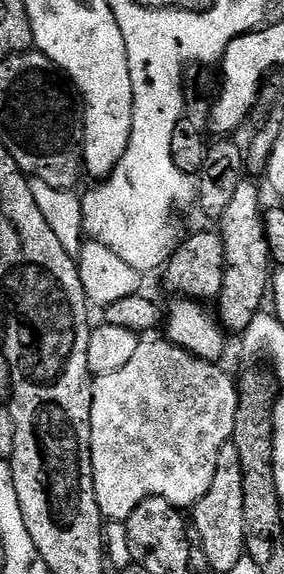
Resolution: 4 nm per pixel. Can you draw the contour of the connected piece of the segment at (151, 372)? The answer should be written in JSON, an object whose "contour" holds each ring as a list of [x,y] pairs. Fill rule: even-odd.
{"contour":[[[153,338],[142,339],[139,350],[135,350],[134,356],[131,358],[131,362],[127,362],[127,366],[123,366],[123,370],[115,370],[115,374],[103,374],[96,377],[92,381],[93,386],[93,401],[91,402],[91,466],[93,467],[93,477],[95,478],[95,498],[99,502],[99,510],[102,517],[106,521],[109,520],[121,520],[117,522],[128,521],[131,513],[134,512],[137,507],[144,502],[147,498],[152,496],[158,496],[159,498],[167,498],[167,502],[171,502],[175,507],[182,510],[192,509],[193,505],[198,502],[207,494],[207,490],[211,490],[211,482],[215,482],[215,468],[219,466],[219,454],[223,450],[223,446],[230,443],[233,439],[233,431],[235,430],[235,418],[237,417],[237,407],[239,406],[239,398],[237,397],[237,384],[235,380],[232,380],[223,369],[217,368],[218,366],[211,360],[200,360],[197,356],[192,356],[187,350],[183,350],[177,344],[169,343],[168,339],[160,338],[161,340],[149,340]]]}

